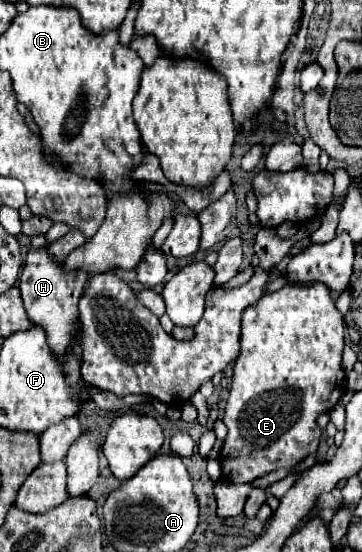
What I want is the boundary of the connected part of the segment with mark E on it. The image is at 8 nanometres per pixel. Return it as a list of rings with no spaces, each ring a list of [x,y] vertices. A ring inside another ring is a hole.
[[[312,282],[312,284],[286,284],[284,288],[276,292],[266,292],[260,302],[248,306],[242,314],[242,336],[240,336],[240,356],[234,362],[234,374],[232,374],[232,386],[230,386],[230,396],[226,402],[226,414],[224,414],[224,424],[228,426],[228,436],[224,440],[222,452],[220,452],[220,464],[222,464],[222,474],[230,482],[250,482],[254,478],[266,476],[268,472],[274,470],[290,470],[298,466],[306,456],[314,454],[318,450],[320,434],[322,430],[316,424],[316,418],[320,414],[332,412],[334,406],[342,400],[344,390],[346,390],[346,374],[342,370],[342,348],[344,348],[344,316],[336,308],[334,300],[330,298],[330,290],[322,282]]]

